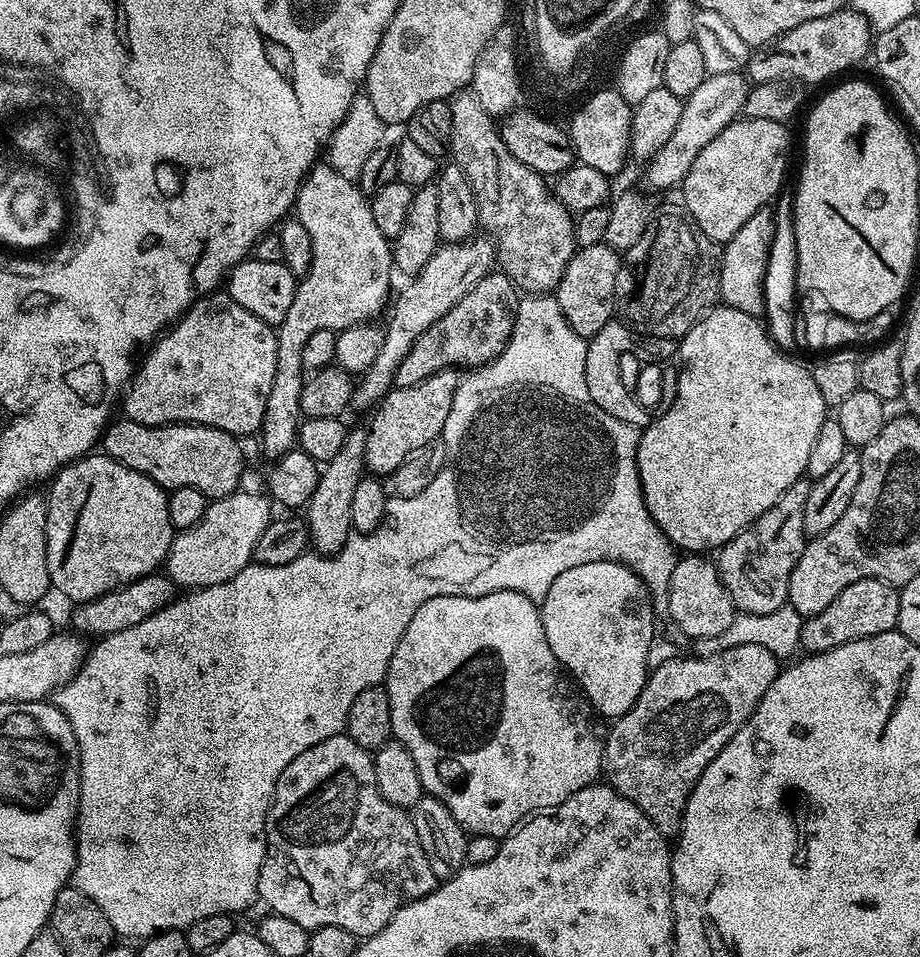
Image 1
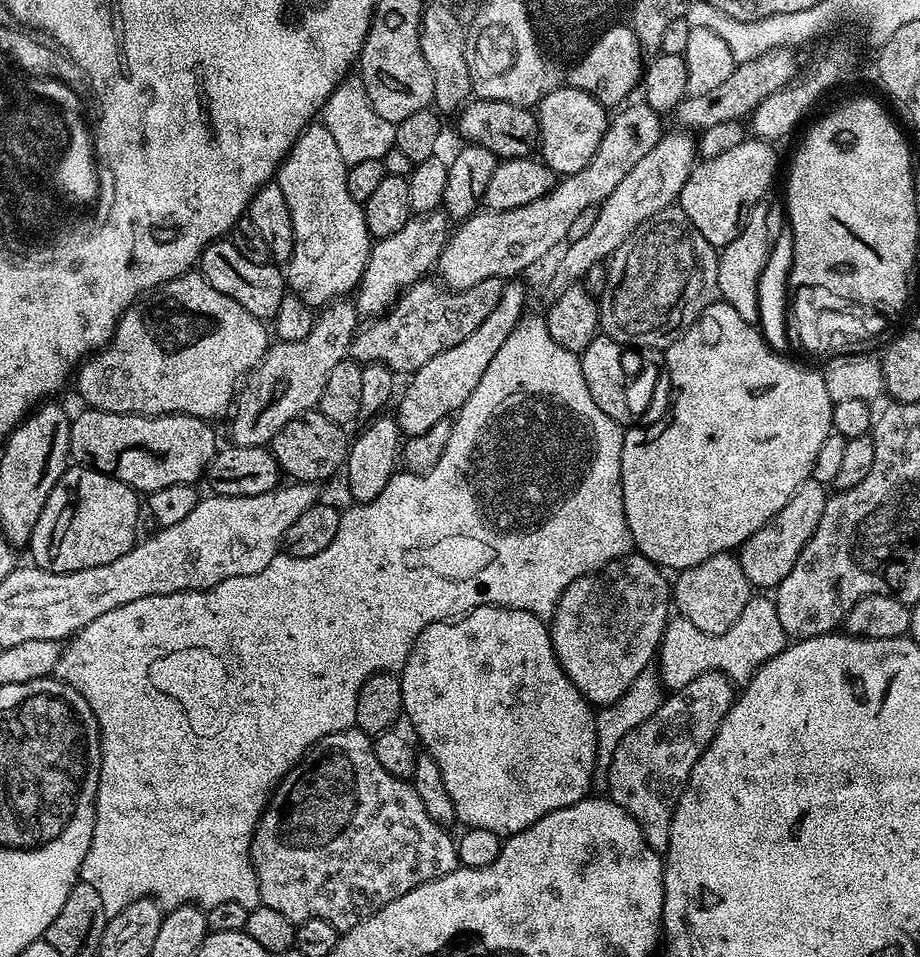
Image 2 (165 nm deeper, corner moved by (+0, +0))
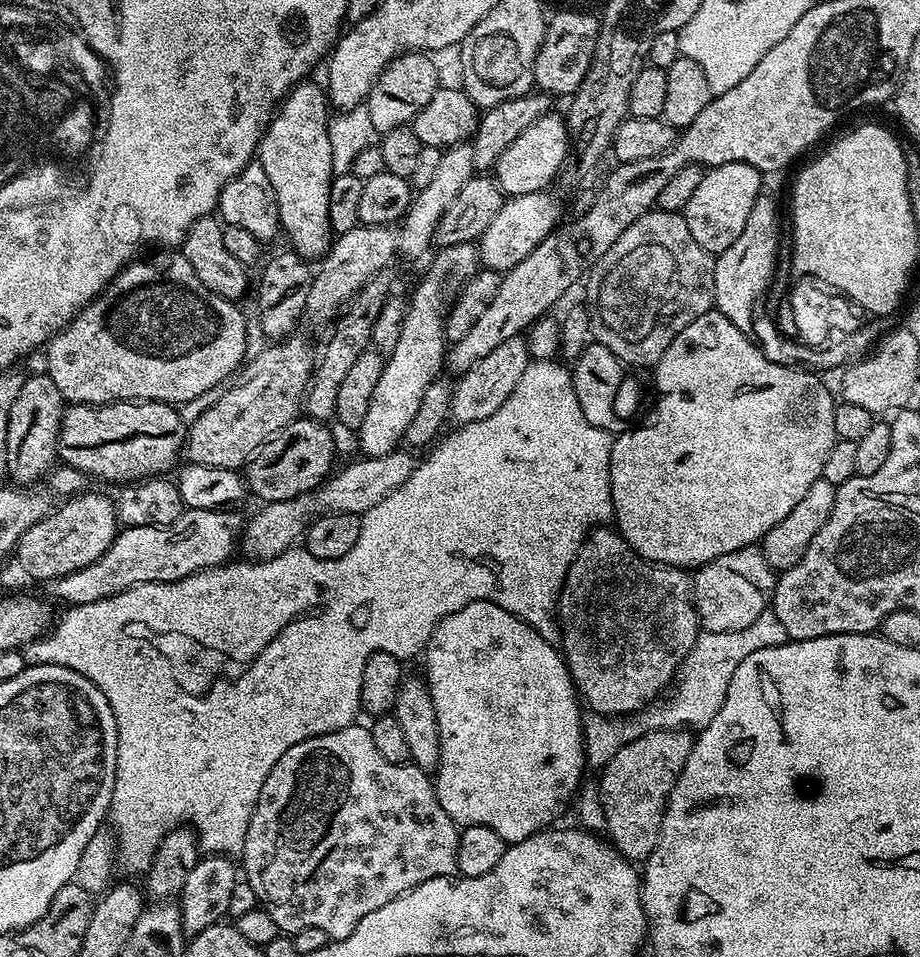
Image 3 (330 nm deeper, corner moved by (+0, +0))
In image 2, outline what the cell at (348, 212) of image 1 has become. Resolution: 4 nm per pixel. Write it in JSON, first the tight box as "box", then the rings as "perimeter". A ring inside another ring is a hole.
{"box":[274,122,374,310],"perimeter":[[[313,122],[296,139],[274,177],[274,183],[286,198],[286,206],[290,206],[290,222],[294,222],[296,245],[294,254],[286,265],[286,284],[291,295],[302,298],[302,302],[306,302],[314,310],[355,293],[364,277],[368,255],[374,243],[373,237],[368,234],[363,207],[354,202],[354,198],[350,198],[350,190],[346,190],[346,174],[349,167],[338,151],[334,134],[326,130],[323,122]]]}

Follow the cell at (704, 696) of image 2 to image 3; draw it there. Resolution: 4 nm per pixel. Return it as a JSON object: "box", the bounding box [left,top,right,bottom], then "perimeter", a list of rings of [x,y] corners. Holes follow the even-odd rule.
{"box":[598,728,694,862],"perimeter":[[[662,728],[658,732],[648,732],[639,736],[634,742],[622,746],[614,758],[602,769],[598,776],[602,809],[606,814],[606,836],[613,848],[619,850],[624,857],[633,862],[643,862],[658,846],[658,838],[662,830],[662,818],[668,805],[670,794],[686,766],[686,758],[690,758],[690,750],[694,736],[688,730]]]}

